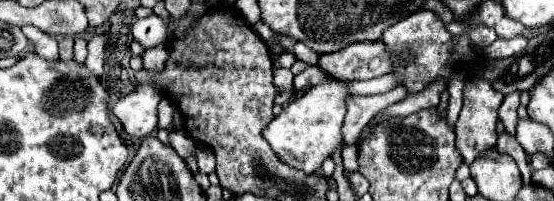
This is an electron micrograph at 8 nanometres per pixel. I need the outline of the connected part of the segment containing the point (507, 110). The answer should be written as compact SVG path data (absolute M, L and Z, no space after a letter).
M519 90L511 92L509 96L505 96L505 100L503 100L501 108L499 108L499 118L503 120L505 130L507 130L509 134L513 134L513 132L515 132L515 126L517 126L517 120L519 120L519 116L517 116L519 96L521 96L521 92L519 92Z

